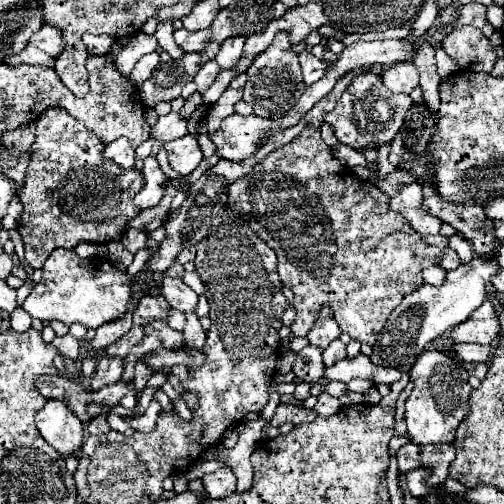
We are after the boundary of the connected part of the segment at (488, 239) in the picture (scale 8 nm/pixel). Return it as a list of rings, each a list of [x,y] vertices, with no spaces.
[[[428,177],[428,181],[422,183],[422,189],[424,199],[420,207],[426,213],[450,223],[454,229],[460,229],[460,233],[472,241],[476,253],[488,253],[488,249],[492,249],[492,241],[496,239],[492,233],[492,221],[486,217],[480,205],[458,205],[444,201],[436,189],[434,177]]]

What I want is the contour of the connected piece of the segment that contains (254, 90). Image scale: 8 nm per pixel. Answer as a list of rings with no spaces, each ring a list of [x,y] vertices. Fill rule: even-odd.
[[[278,31],[272,45],[254,57],[246,75],[248,79],[244,85],[244,101],[252,105],[254,115],[260,117],[282,117],[284,113],[288,113],[288,109],[296,105],[296,101],[306,89],[300,73],[298,55],[292,51],[292,41],[284,31]],[[264,69],[274,69],[274,71],[264,71]]]

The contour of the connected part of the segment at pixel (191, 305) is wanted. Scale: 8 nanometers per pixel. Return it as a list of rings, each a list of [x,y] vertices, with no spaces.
[[[166,275],[160,287],[160,293],[168,299],[168,303],[176,311],[182,311],[182,313],[190,313],[198,305],[198,295],[190,287],[186,287],[182,279],[172,279]]]

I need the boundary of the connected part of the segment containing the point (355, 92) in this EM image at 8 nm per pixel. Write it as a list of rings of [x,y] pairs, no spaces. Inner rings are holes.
[[[360,73],[350,81],[336,107],[324,115],[324,123],[330,123],[334,127],[334,133],[340,143],[352,149],[366,149],[368,145],[382,145],[386,141],[392,141],[398,129],[402,127],[404,115],[410,105],[412,99],[408,95],[392,93],[390,89],[386,89],[378,75]]]

